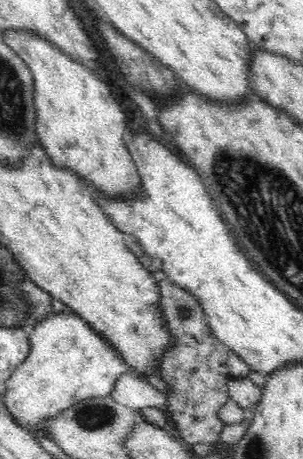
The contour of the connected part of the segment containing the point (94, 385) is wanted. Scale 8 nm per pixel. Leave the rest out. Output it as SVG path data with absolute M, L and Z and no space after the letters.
M70 307L62 312L50 311L28 331L28 337L30 354L8 378L4 394L10 415L28 431L38 428L49 436L45 430L48 417L81 400L111 396L118 378L130 371L116 347Z

